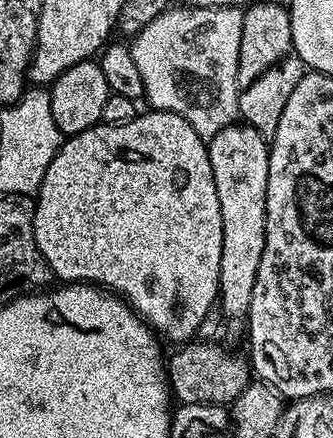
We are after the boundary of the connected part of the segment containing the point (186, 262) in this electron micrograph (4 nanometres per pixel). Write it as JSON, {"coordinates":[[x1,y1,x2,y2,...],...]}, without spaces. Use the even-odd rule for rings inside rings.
{"coordinates":[[156,111,136,114,133,121,125,125,109,125,100,121,95,127,64,138,59,144,57,157,53,165,45,172,45,181,35,199,35,220,33,221,37,249,51,267,52,276,63,283,94,283,108,291,118,293,138,311,143,322,164,340,172,339,175,345,183,345,194,340,199,326,207,319,211,306,216,306,219,297,219,274,221,273,221,249,223,248,223,230,221,229,221,201,217,201,217,185,213,181,213,165,209,161,207,143,199,136,197,129,189,125,184,115,172,111]]}

